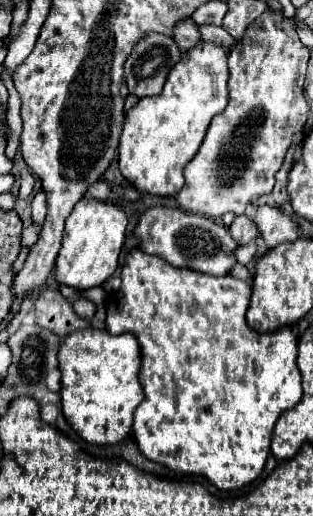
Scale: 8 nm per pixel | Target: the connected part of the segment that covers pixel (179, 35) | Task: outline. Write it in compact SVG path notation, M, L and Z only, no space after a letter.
M183 19L181 23L177 23L173 27L173 39L175 43L179 45L181 51L187 51L191 49L193 45L197 45L201 41L199 33L197 33L197 25L193 19Z

